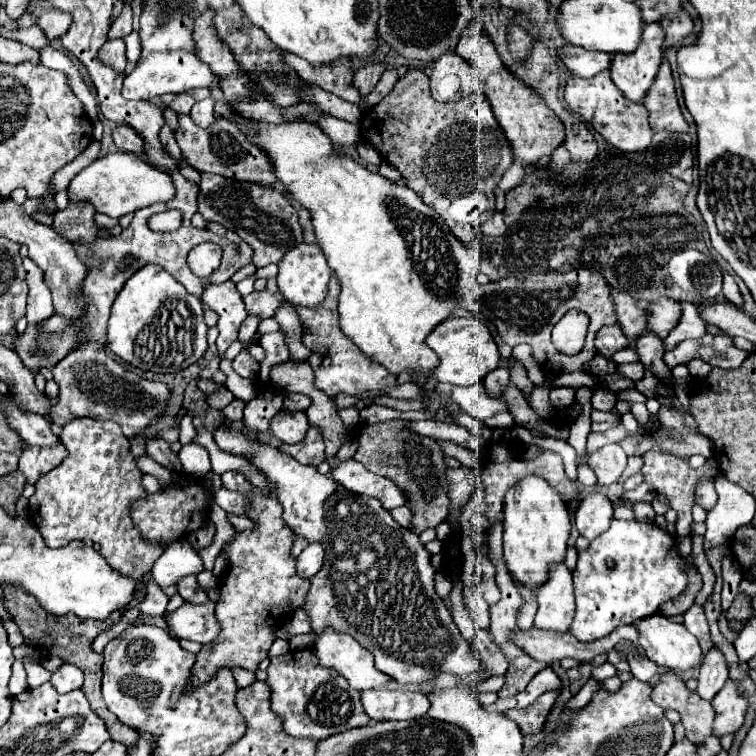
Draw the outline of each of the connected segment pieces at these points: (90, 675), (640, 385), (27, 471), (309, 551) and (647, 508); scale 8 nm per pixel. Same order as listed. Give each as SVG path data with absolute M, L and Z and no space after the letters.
M4 587L4 595L6 595L6 597L4 597L4 607L8 609L8 613L14 617L14 621L16 621L18 627L22 629L22 635L24 635L34 647L46 649L48 655L56 655L56 657L60 657L64 663L72 663L72 665L76 665L76 667L82 669L82 673L84 673L84 677L86 677L86 681L84 681L84 685L82 685L82 691L84 691L84 695L88 697L88 701L90 701L90 705L92 705L92 711L106 721L106 725L108 725L108 729L110 729L110 733L112 733L112 739L124 743L124 745L130 749L130 747L136 743L138 733L136 733L132 727L128 727L128 725L118 723L118 719L116 719L116 717L108 711L108 707L104 705L104 699L102 699L102 661L104 661L104 655L102 655L102 653L96 653L96 651L92 649L94 639L96 639L102 631L110 629L110 627L116 623L116 617L110 615L108 619L104 619L104 621L100 623L100 621L92 621L92 619L76 619L76 615L66 615L66 621L60 621L58 617L48 615L48 613L40 607L40 603L36 603L36 597L28 595L26 591L20 591L20 589L14 589L14 587Z
M645 370L643 378L636 382L635 388L645 396L652 397L654 396L654 389L658 383L658 379L650 371Z
M56 443L52 447L26 447L20 455L18 469L24 473L28 483L36 483L40 475L48 473L52 467L64 459L66 447L62 443Z
M310 543L302 553L300 557L296 559L298 565L298 575L300 577L312 577L320 571L322 567L322 561L324 561L324 547L320 543Z
M634 503L632 511L634 511L636 519L644 519L644 521L654 521L654 517L656 517L652 505L648 505L648 503Z

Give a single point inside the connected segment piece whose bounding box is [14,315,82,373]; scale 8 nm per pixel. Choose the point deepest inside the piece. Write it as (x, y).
(40, 347)

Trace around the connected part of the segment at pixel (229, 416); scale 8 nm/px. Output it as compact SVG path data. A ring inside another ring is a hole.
M234 399L228 407L224 407L224 421L222 423L228 423L228 425L232 425L234 421L238 421L238 419L242 419L242 411L246 409L246 401L242 401L242 399Z

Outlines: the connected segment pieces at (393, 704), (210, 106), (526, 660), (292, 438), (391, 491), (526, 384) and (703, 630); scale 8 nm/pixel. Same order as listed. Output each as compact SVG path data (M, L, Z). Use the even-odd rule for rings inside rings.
M400 689L360 691L362 705L370 719L420 719L430 703L426 695Z
M204 99L204 101L194 103L194 107L190 111L190 117L196 125L210 127L210 123L214 121L214 99Z
M514 643L508 645L508 657L512 661L508 673L506 673L506 683L504 687L498 691L500 697L512 697L520 691L524 691L524 687L528 685L528 681L542 669L550 667L550 663L540 663L536 659L532 659L526 651L522 651L520 647L514 649Z
M278 411L270 421L270 431L282 443L300 443L308 431L304 411Z
M354 459L336 463L336 469L332 477L348 491L356 495L368 495L378 499L386 509L396 509L406 505L404 491L390 479L370 473L364 465L360 465Z
M510 357L508 363L512 365L512 381L514 381L514 385L516 385L522 393L526 393L526 395L530 397L532 391L534 391L534 383L528 379L528 375L526 375L522 363L518 363L514 357Z
M692 605L686 613L684 613L684 627L698 639L708 635L708 623L706 623L706 615L704 615L704 607L702 605Z

